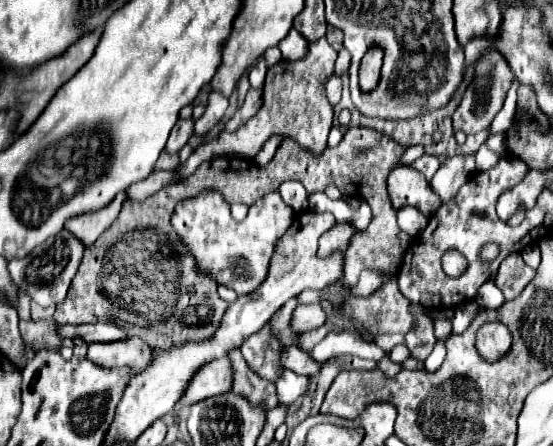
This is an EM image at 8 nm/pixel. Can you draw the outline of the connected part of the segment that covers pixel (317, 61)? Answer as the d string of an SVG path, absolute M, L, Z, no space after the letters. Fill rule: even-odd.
M321 37L319 41L313 41L309 45L309 53L303 59L297 61L283 59L277 65L269 67L263 87L263 107L259 109L259 113L253 119L249 119L243 127L239 127L239 131L235 133L223 131L217 139L197 147L197 151L187 159L187 163L177 167L181 179L191 177L203 161L221 155L241 155L253 159L255 153L259 153L265 141L273 135L289 137L295 143L299 143L303 149L321 155L327 147L327 135L333 123L333 107L325 97L325 83L333 75L335 59L337 59L337 51L327 43L325 37Z

